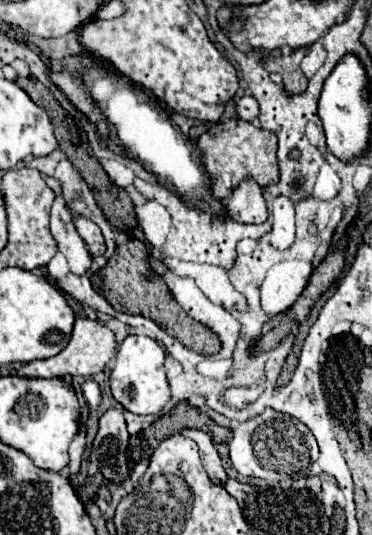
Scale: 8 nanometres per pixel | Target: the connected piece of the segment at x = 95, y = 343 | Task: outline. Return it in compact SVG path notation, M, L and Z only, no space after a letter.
M78 317L74 323L70 343L58 355L54 355L50 359L42 359L42 361L24 363L18 369L18 375L20 377L74 377L74 375L92 377L96 373L102 373L114 355L116 355L114 333L100 321L90 321L90 319Z

